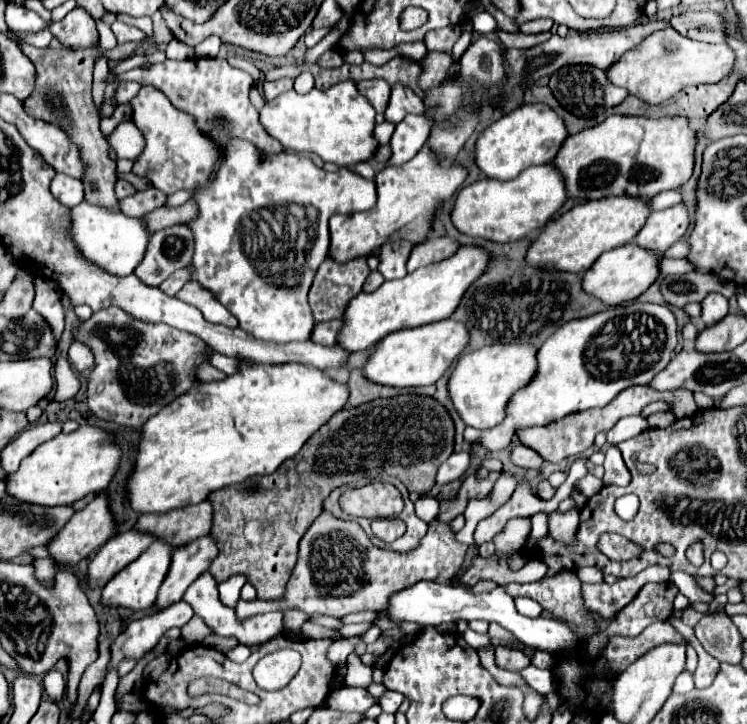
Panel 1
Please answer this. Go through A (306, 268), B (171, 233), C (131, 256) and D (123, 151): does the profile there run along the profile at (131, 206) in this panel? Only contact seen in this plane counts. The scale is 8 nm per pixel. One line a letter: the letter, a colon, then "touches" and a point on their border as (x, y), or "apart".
A: touches (159, 190)
B: apart
C: touches (128, 215)
D: apart

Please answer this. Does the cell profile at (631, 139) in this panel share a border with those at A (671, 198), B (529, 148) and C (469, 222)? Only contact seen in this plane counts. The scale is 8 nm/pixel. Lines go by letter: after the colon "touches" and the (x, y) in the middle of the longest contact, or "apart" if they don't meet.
A: touches (663, 191)
B: touches (559, 148)
C: touches (562, 177)

